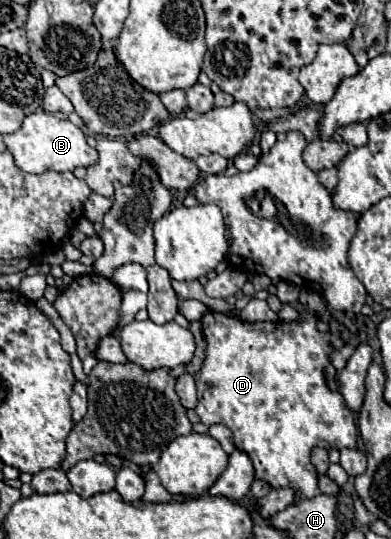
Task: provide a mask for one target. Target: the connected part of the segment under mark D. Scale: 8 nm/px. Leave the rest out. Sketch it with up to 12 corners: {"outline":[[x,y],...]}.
{"outline":[[202,317],[196,413],[256,479],[320,493],[312,447],[358,445],[324,379],[338,335]]}

